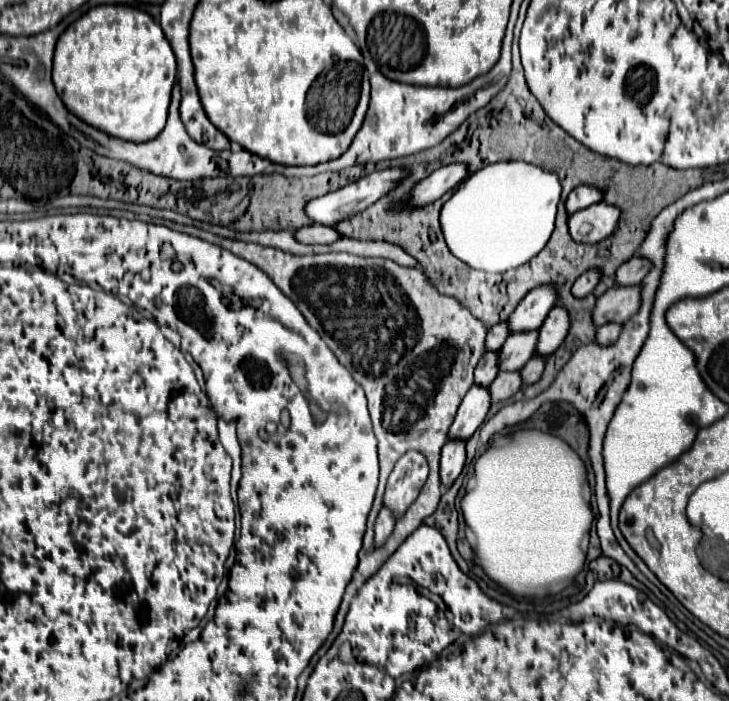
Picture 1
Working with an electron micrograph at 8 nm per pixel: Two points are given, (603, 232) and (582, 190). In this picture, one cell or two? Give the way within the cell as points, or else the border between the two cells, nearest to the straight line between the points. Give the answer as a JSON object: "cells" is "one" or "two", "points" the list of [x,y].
{"cells":"two","points":[[569,215],[574,215],[577,211],[587,209],[587,207],[601,203],[604,200]]}

